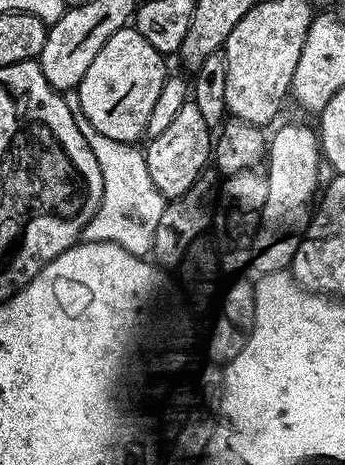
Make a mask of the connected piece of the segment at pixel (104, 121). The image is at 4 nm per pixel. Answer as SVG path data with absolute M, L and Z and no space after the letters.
M135 26L118 29L118 33L114 33L114 37L106 41L106 45L102 45L102 53L94 57L90 69L86 69L86 77L82 77L80 82L78 96L80 95L80 107L84 110L81 111L83 118L88 119L90 125L98 129L98 133L114 137L114 141L136 143L139 135L143 136L147 132L154 101L158 101L158 93L162 93L162 85L166 78L164 63L165 56L156 51L154 45L150 45L150 41L146 41L146 37L142 37L142 33L136 31Z

